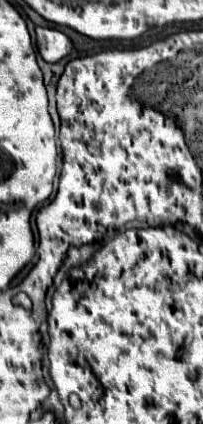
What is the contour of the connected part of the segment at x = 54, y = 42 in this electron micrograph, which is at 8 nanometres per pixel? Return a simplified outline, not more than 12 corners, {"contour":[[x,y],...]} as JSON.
{"contour":[[37,27],[37,49],[55,63],[71,53],[71,39],[53,27]]}

